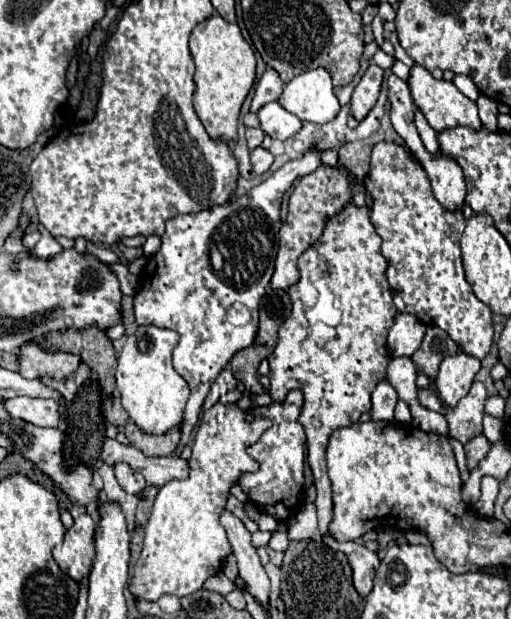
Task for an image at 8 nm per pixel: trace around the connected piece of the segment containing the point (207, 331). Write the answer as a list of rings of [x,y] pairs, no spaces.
[[[310,148],[302,158],[290,160],[280,170],[276,170],[268,180],[254,186],[246,196],[234,198],[226,206],[212,206],[196,214],[178,214],[166,222],[162,246],[154,254],[154,266],[150,266],[148,272],[148,288],[142,286],[134,296],[134,316],[136,324],[140,326],[152,324],[158,328],[170,328],[180,334],[180,342],[174,350],[174,368],[188,382],[190,398],[184,410],[182,440],[178,444],[176,454],[180,454],[188,444],[192,428],[198,422],[202,402],[216,376],[222,372],[222,368],[232,360],[232,356],[238,350],[252,346],[256,338],[260,298],[264,296],[266,286],[270,284],[270,278],[274,274],[282,194],[292,186],[294,180],[312,174],[322,164],[320,154],[322,150]]]

